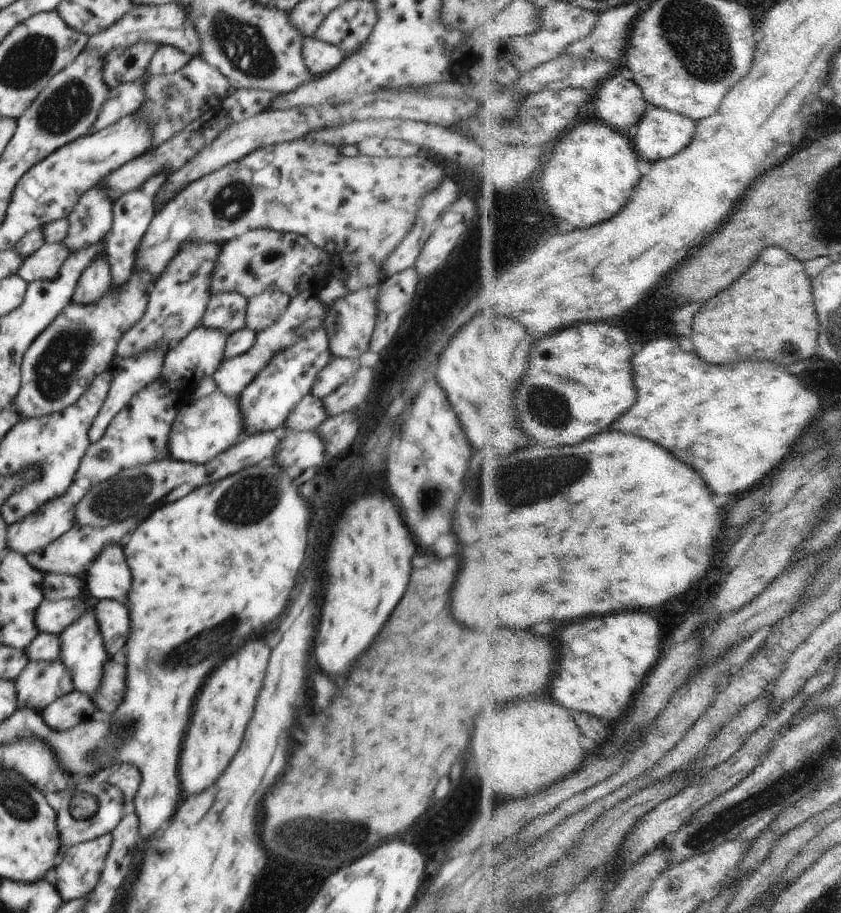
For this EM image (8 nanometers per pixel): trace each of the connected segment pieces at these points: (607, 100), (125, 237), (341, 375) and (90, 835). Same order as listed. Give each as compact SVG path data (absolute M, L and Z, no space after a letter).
M618 75L603 82L593 98L596 98L596 116L626 134L642 122L652 107L641 85Z
M150 188L146 194L142 194L138 190L132 190L132 192L122 194L116 202L113 202L112 230L104 236L102 242L106 248L106 258L110 260L111 288L114 288L114 290L122 288L132 274L132 268L135 264L135 251L154 215L154 204L152 204L154 194L156 194L154 188Z
M333 358L320 372L312 383L310 393L314 398L322 400L334 392L344 382L350 380L360 370L359 359Z
M82 776L75 783L75 788L68 788L50 796L56 813L56 828L60 840L61 852L75 844L92 840L112 832L127 812L124 806L124 794L110 784L98 784L92 777Z

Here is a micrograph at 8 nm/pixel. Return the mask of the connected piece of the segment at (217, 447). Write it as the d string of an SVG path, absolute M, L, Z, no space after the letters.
M218 390L202 398L189 398L178 411L172 424L170 442L168 442L170 454L176 456L178 461L206 464L210 458L234 446L244 436L244 418L242 418L242 409L237 398Z

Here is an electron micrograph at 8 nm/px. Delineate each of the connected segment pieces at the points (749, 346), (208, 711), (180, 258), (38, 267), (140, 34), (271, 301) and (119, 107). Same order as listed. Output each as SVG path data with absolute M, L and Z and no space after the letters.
M768 248L762 252L758 264L742 278L738 284L716 296L710 304L706 304L694 322L694 342L696 350L702 358L714 364L728 364L736 360L748 360L746 356L752 354L754 358L784 358L782 364L796 364L800 360L808 360L818 352L820 342L820 322L817 304L814 302L813 277L806 272L806 263L798 260L793 252L786 248Z
M248 640L246 646L240 648L240 652L236 652L234 656L224 660L210 674L210 678L204 682L204 688L200 692L202 704L200 704L200 694L198 694L198 704L194 706L194 712L192 712L192 718L190 718L190 724L188 724L188 732L186 732L186 738L184 738L184 746L182 746L182 752L180 752L180 768L178 768L180 772L178 774L180 774L180 782L182 782L182 788L184 788L186 794L198 794L198 792L210 788L214 784L214 780L218 780L218 776L230 764L234 752L240 748L246 724L252 716L254 702L256 702L256 696L258 696L260 686L262 686L262 678L264 678L266 666L268 666L268 656L270 656L268 642Z
M194 240L194 244L184 244L178 250L178 254L170 260L155 281L142 320L138 320L138 324L134 324L134 328L130 328L130 332L126 332L122 340L118 340L117 356L136 356L146 350L174 348L182 338L199 326L212 298L210 278L212 272L217 270L216 260L222 245L220 242L200 244L198 240Z
M45 242L34 254L25 258L17 274L27 283L42 279L48 280L57 275L60 266L70 253L70 250L66 250L62 243Z
M170 2L170 4L137 5L136 8L124 14L116 24L104 28L94 36L89 36L83 50L105 58L114 48L130 48L132 44L138 44L138 42L152 42L152 44L160 44L160 47L174 46L192 57L198 57L202 48L202 38L198 36L198 30L194 28L194 22L190 20L190 16L182 8L178 8L176 3Z
M266 291L247 299L244 326L259 332L270 328L288 306L291 296L282 291Z
M148 75L140 76L132 82L122 83L119 87L112 88L106 104L100 110L98 120L90 128L90 133L102 130L106 126L112 126L112 123L118 122L120 118L138 110L142 101L146 100L144 92L144 80L146 78Z

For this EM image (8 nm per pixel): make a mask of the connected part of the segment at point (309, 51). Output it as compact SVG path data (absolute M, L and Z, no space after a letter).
M314 35L304 40L302 58L312 74L325 75L336 70L345 57L338 46L318 40Z

